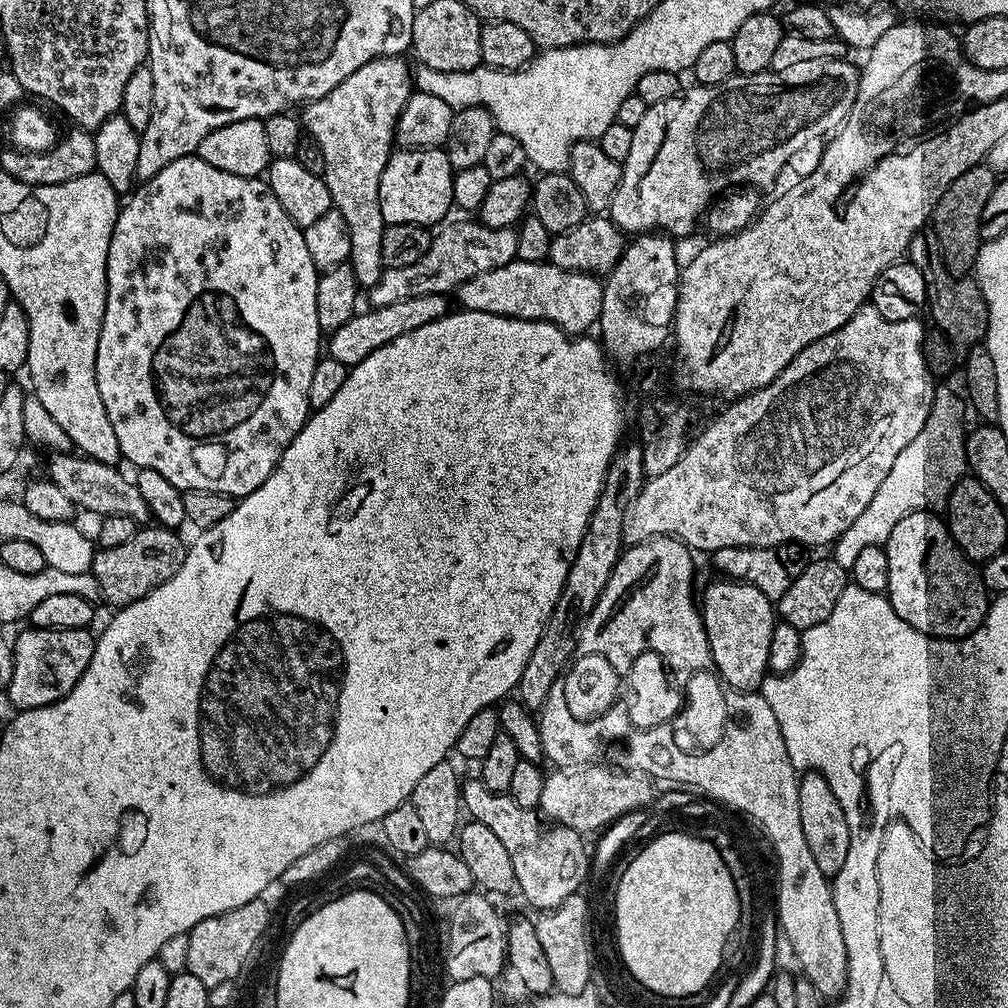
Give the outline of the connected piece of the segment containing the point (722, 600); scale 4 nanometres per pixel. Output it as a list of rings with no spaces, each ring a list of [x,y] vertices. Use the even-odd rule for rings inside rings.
[[[720,578],[702,596],[702,615],[712,663],[719,678],[737,693],[755,692],[769,675],[768,659],[772,656],[772,635],[776,632],[778,616],[773,601],[749,584]]]

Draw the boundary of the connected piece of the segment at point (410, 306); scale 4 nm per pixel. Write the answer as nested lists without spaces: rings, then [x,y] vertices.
[[[443,292],[418,294],[418,298],[405,298],[403,302],[394,302],[390,306],[369,307],[368,312],[357,311],[356,315],[350,318],[350,322],[338,326],[338,330],[334,330],[327,337],[327,355],[349,366],[362,362],[367,356],[374,354],[374,350],[394,342],[394,338],[402,338],[402,334],[422,330],[422,326],[430,326],[430,322],[447,316],[450,311],[448,300],[449,297]]]

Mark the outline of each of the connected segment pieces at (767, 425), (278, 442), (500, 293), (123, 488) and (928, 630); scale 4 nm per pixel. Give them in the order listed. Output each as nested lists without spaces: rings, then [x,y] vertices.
[[[871,306],[859,308],[846,322],[846,326],[838,326],[834,334],[826,334],[826,338],[818,338],[818,342],[810,342],[806,350],[802,350],[770,382],[766,387],[750,392],[747,396],[742,396],[731,401],[732,404],[713,424],[708,424],[704,428],[704,433],[692,440],[687,445],[684,453],[670,467],[657,477],[647,477],[638,498],[628,508],[628,513],[624,515],[624,543],[631,546],[640,544],[643,540],[653,540],[656,536],[672,536],[676,540],[682,541],[689,548],[697,553],[705,552],[711,554],[722,550],[726,546],[738,546],[739,548],[772,548],[776,544],[797,543],[801,546],[808,544],[831,545],[841,534],[848,529],[850,522],[870,506],[870,498],[874,498],[878,486],[886,479],[886,474],[890,474],[890,466],[894,466],[894,461],[898,459],[898,454],[918,438],[922,426],[926,426],[926,418],[930,418],[930,406],[934,402],[934,394],[937,385],[934,383],[932,371],[926,366],[924,357],[924,338],[926,327],[923,319],[903,320],[902,322],[890,322],[878,314],[878,310]]]
[[[183,156],[166,170],[158,170],[154,178],[143,181],[123,201],[118,218],[114,222],[114,234],[110,238],[110,250],[106,262],[106,310],[102,318],[102,330],[98,334],[98,354],[96,355],[96,381],[98,382],[98,394],[102,394],[102,406],[106,406],[106,418],[110,418],[110,426],[114,426],[114,435],[118,438],[121,457],[133,464],[133,469],[158,470],[166,482],[174,482],[174,486],[184,492],[190,490],[218,490],[218,494],[226,494],[233,498],[249,496],[278,466],[282,454],[294,442],[294,438],[304,429],[308,421],[310,409],[308,406],[308,391],[310,390],[310,378],[314,375],[314,366],[322,356],[322,333],[318,326],[318,282],[320,281],[318,269],[310,258],[310,250],[306,250],[306,238],[303,231],[293,220],[278,206],[278,198],[269,190],[263,179],[255,176],[239,176],[238,174],[226,174],[226,170],[218,170],[218,166],[210,166],[210,162],[202,162],[199,156]]]
[[[514,259],[506,266],[498,266],[494,270],[486,270],[482,274],[478,274],[472,280],[468,280],[456,289],[455,299],[460,299],[459,307],[470,312],[489,312],[490,314],[498,314],[499,316],[509,316],[510,318],[518,318],[519,320],[545,320],[551,324],[556,324],[563,332],[568,333],[569,336],[582,336],[589,331],[588,327],[595,325],[600,318],[600,311],[602,310],[602,294],[604,293],[604,285],[599,275],[590,272],[571,272],[570,270],[562,270],[558,266],[549,264],[543,260],[538,262],[522,262]]]
[[[71,451],[49,455],[46,476],[54,482],[54,486],[59,486],[70,497],[70,502],[74,502],[77,509],[84,511],[85,508],[86,511],[93,512],[96,518],[110,514],[126,514],[126,518],[134,518],[137,525],[144,526],[149,523],[148,507],[142,494],[138,494],[135,479],[128,477],[127,480],[119,472],[119,467],[74,455],[76,454]]]
[[[931,511],[915,512],[914,514],[906,514],[906,518],[902,518],[894,526],[894,530],[890,530],[890,538],[886,545],[888,561],[890,562],[890,582],[888,583],[888,591],[886,593],[888,601],[892,603],[892,608],[898,614],[898,618],[902,618],[902,622],[906,622],[914,630],[918,630],[922,636],[941,636],[944,640],[961,640],[963,636],[968,636],[971,632],[975,632],[976,627],[984,620],[984,615],[988,613],[988,605],[990,603],[990,594],[984,588],[984,583],[980,577],[979,567],[973,561],[965,556],[964,551],[960,549],[954,542],[954,538],[950,534],[947,523],[943,519],[940,520],[939,515],[933,514]]]

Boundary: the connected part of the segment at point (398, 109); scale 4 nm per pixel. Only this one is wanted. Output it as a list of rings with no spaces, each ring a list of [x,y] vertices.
[[[380,56],[376,60],[366,62],[366,66],[358,66],[346,82],[338,82],[330,94],[317,100],[310,100],[303,105],[302,128],[318,146],[322,146],[322,158],[326,158],[324,181],[330,190],[332,207],[346,218],[346,226],[350,230],[350,254],[348,263],[354,270],[354,278],[358,278],[361,289],[367,290],[378,282],[384,273],[382,262],[382,234],[385,222],[382,218],[382,206],[378,198],[378,186],[382,182],[382,170],[386,170],[386,162],[394,151],[396,123],[414,91],[414,76],[408,72],[408,64],[400,56]]]

